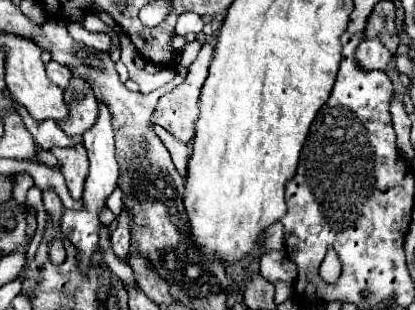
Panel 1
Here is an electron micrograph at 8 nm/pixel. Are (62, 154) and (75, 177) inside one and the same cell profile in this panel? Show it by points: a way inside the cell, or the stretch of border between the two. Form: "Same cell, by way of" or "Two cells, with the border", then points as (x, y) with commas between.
Same cell, by way of (69, 152)

